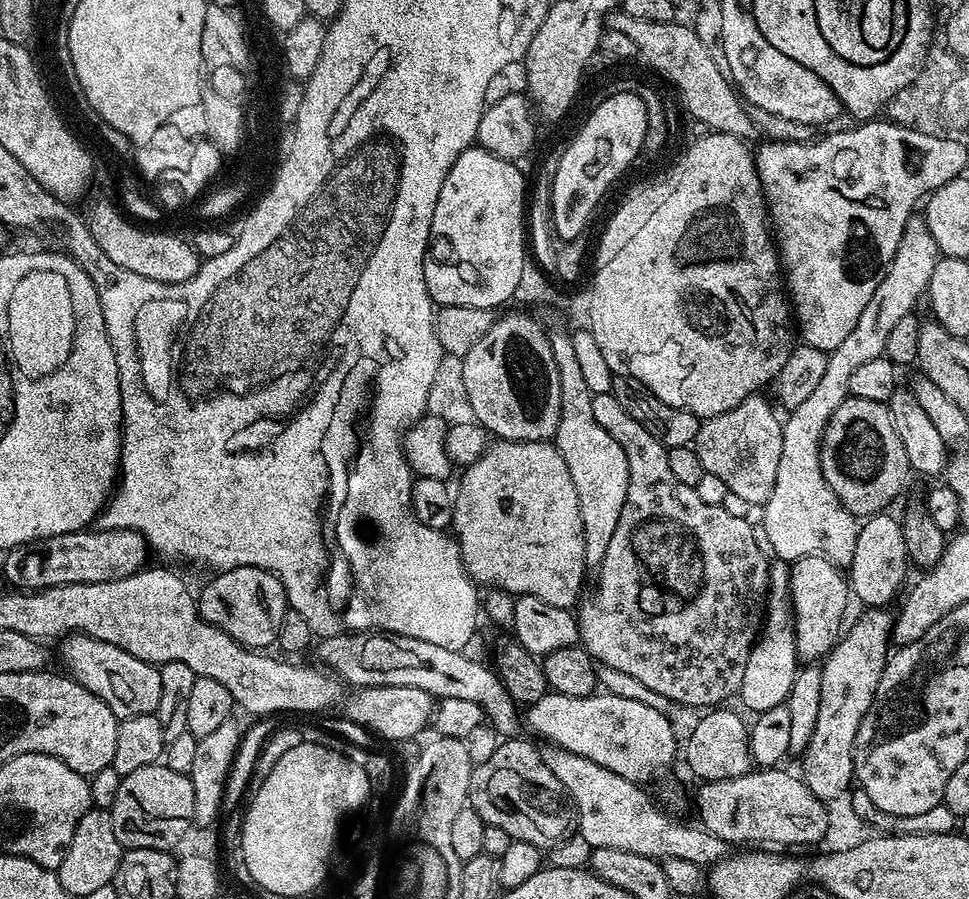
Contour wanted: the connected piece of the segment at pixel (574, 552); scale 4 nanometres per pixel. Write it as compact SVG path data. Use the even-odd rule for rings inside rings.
M501 440L489 443L488 449L473 464L467 465L460 476L460 485L455 485L452 502L452 526L456 545L464 559L464 568L477 585L488 588L501 588L512 596L537 596L542 602L550 602L550 606L571 609L577 603L580 586L584 582L584 539L582 538L582 514L578 510L578 494L574 491L574 481L570 478L570 470L566 470L566 462L562 462L562 454L558 454L555 443L546 440Z

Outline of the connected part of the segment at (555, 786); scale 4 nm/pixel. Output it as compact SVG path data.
M501 739L501 744L473 767L468 799L485 824L502 826L513 840L530 842L535 848L547 850L577 831L576 810L562 782L542 762L540 748L532 745L531 739L520 739Z

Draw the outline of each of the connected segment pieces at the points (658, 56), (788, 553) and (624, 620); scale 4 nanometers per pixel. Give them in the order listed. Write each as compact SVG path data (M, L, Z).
M622 8L603 15L605 31L622 32L634 41L638 52L644 54L647 65L660 72L680 92L692 120L704 122L709 131L730 134L748 142L761 137L743 101L725 71L716 66L705 44L691 25L675 20L670 23L640 21L626 14Z
M913 214L906 222L906 226L902 230L902 242L898 242L898 250L894 250L894 258L890 262L890 266L886 270L886 274L882 278L882 282L878 282L878 290L874 290L874 294L870 294L870 302L866 302L866 310L862 310L862 315L858 318L858 323L854 326L854 330L850 330L850 335L841 342L838 347L828 353L828 361L826 362L826 374L822 374L822 379L818 382L818 387L813 390L806 399L803 400L802 406L791 409L787 413L786 419L783 421L784 429L782 430L782 458L778 458L778 478L774 478L774 490L770 494L770 498L763 504L765 508L765 520L762 525L762 532L768 535L767 547L772 547L771 555L780 562L791 562L802 558L803 556L821 556L822 558L829 560L831 564L836 565L837 568L844 570L851 565L854 558L854 542L858 542L858 534L860 533L860 524L857 517L850 514L850 510L846 510L846 506L842 506L842 502L838 502L838 496L834 494L834 490L830 490L830 486L826 482L826 478L822 478L822 470L820 469L820 439L822 434L826 430L826 422L830 422L830 414L834 414L834 410L838 406L842 406L842 402L849 399L848 386L850 384L850 374L854 374L854 370L858 370L858 366L862 366L865 362L870 362L870 358L878 358L884 355L884 347L886 346L886 338L894 330L895 324L901 318L913 315L916 303L920 298L927 293L928 283L930 282L930 276L934 271L934 266L941 258L940 251L938 250L938 242L934 242L934 234L930 234L930 226L926 226L923 215Z
M597 392L597 393L595 393L595 395L593 395L593 398L592 398L592 402L593 402L593 404L594 404L594 422L598 422L598 426L602 426L602 430L606 430L606 434L610 434L610 438L614 438L614 442L618 442L618 446L622 446L622 450L626 450L626 462L627 462L627 463L628 463L628 465L629 465L629 466L630 466L630 482L629 482L629 483L628 483L628 489L627 489L627 490L626 490L626 506L622 506L622 518L618 518L618 526L617 526L617 528L615 528L615 530L614 530L614 538L610 538L610 546L609 546L609 547L607 547L607 549L606 549L606 558L602 558L602 562L601 562L601 563L600 563L600 566L599 566L599 569L598 569L598 571L597 571L597 572L596 572L596 573L595 573L595 576L596 576L596 575L597 575L597 576L596 576L596 600L588 600L588 601L586 601L586 602L585 602L585 604L584 604L584 605L582 605L582 604L583 604L583 603L581 603L581 604L580 604L580 605L579 605L579 607L577 607L577 608L576 608L576 609L575 609L575 612L574 612L574 615L575 615L575 617L576 617L576 625L577 625L577 626L578 626L578 630L579 630L579 631L580 631L580 644L581 644L581 645L582 645L582 647L583 647L583 648L584 648L584 649L585 649L585 651L587 651L587 652L588 652L588 653L589 653L589 655L590 655L590 656L591 656L591 657L592 657L592 659L593 659L593 660L594 660L594 661L595 661L595 663L596 663L596 664L597 664L597 665L600 665L600 666L602 666L602 664L605 664L605 666L606 666L606 667L608 667L608 668L613 668L613 670L614 670L614 671L616 671L616 672L621 672L621 674L622 674L622 675L624 675L624 676L629 676L629 678L630 678L630 679L632 679L632 680L637 680L637 682L638 682L638 683L640 683L640 684L641 684L641 686L642 686L642 687L644 687L644 688L645 688L645 690L646 690L646 691L648 691L648 692L653 692L653 694L654 694L654 695L656 695L656 696L665 696L665 698L666 698L666 699L668 699L668 700L673 700L673 702L674 702L674 703L676 703L676 704L685 704L685 706L686 706L686 707L688 707L688 708L700 708L700 709L699 709L699 710L708 710L708 709L711 709L711 708L712 708L712 707L713 707L713 706L720 706L720 705L723 705L723 704L724 704L724 703L725 703L725 702L728 702L728 699L730 699L730 698L731 698L731 696L732 696L732 699L733 699L733 697L735 697L735 696L736 696L736 695L737 695L737 693L739 693L739 690L740 690L740 687L741 687L741 686L742 686L742 674L746 674L746 658L750 658L750 650L751 650L751 649L752 649L752 646L753 646L753 644L755 644L755 643L756 643L756 641L757 641L757 639L758 639L758 633L759 633L759 632L760 632L760 631L761 631L761 628L762 628L762 613L763 613L763 612L764 612L764 611L765 611L765 608L766 608L766 593L767 593L767 590L768 590L768 569L769 569L769 567L770 567L770 560L769 560L769 557L768 557L768 556L767 556L767 555L766 555L766 552L765 552L765 549L764 549L764 548L763 548L763 547L762 547L762 544L761 544L761 548L762 548L762 549L760 549L760 544L759 544L759 542L758 542L758 541L756 541L756 534L757 534L757 536L758 536L758 532L757 532L757 529L756 529L756 528L755 528L755 527L752 527L752 526L750 526L750 525L748 525L748 524L747 524L747 522L746 522L746 521L744 521L744 518L734 518L734 514L729 514L729 513L728 513L728 511L726 511L726 509L724 509L724 506L723 506L723 504L711 504L711 503L710 503L710 502L702 502L702 498L698 498L698 494L697 494L697 493L696 493L696 489L694 489L694 488L691 488L691 487L690 487L690 486L686 486L686 482L678 482L678 478L674 478L674 473L673 473L673 472L672 472L672 471L670 471L670 462L669 462L669 461L668 461L668 449L666 449L666 448L664 448L664 447L662 447L662 445L660 445L660 443L659 443L659 442L658 442L658 438L654 438L654 434L650 434L650 430L646 430L646 426L638 426L638 422L634 422L634 418L630 418L630 414L626 414L626 410L622 410L622 406L618 406L618 398L614 398L614 397L613 397L613 396L612 396L612 394L611 394L611 392Z

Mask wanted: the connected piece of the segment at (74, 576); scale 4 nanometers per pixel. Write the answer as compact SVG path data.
M97 527L96 532L85 530L83 532L67 532L51 536L45 540L31 540L29 544L19 544L16 548L7 549L4 556L4 576L10 580L15 589L39 590L53 588L63 584L89 584L90 582L110 582L118 578L126 578L130 574L145 567L144 555L149 555L150 549L147 540L140 532L129 528L102 528Z

